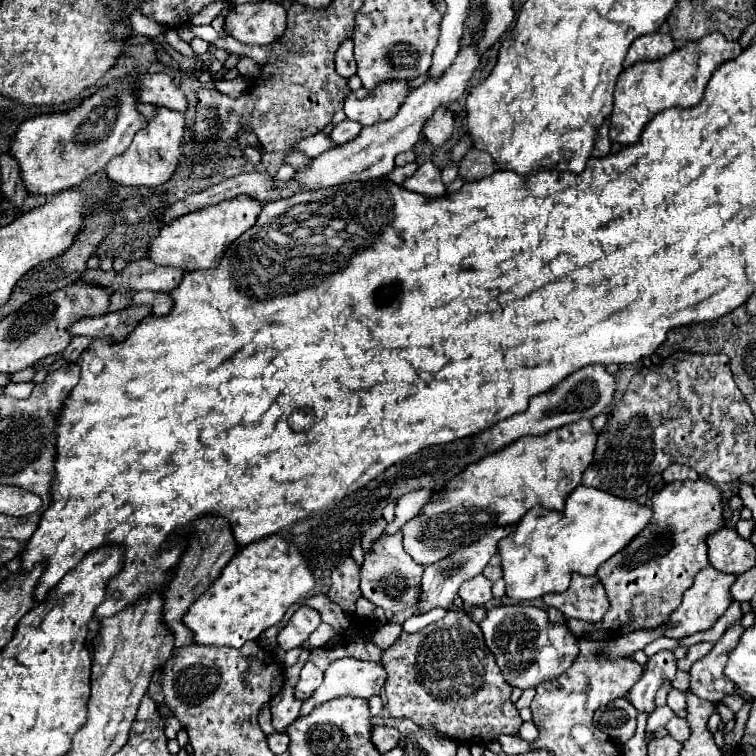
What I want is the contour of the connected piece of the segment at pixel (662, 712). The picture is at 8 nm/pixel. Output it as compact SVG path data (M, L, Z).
M663 706L663 708L655 708L655 712L651 712L649 722L647 722L647 730L645 730L645 742L647 736L653 736L659 728L663 728L667 724L667 720L671 720L671 708Z

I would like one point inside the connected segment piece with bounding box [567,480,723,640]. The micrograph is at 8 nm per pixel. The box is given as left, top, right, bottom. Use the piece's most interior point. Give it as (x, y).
(646, 582)

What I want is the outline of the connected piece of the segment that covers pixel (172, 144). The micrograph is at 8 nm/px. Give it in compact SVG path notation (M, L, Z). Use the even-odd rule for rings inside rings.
M155 106L155 116L147 122L147 128L139 130L131 146L107 164L107 176L117 184L127 186L159 186L175 172L181 144L185 144L185 116L181 112Z

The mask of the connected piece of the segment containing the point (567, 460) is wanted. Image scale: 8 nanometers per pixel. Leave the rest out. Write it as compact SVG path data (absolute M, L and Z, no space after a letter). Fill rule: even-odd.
M579 420L539 438L523 436L509 446L487 454L453 476L415 518L401 526L403 548L415 562L427 566L435 564L435 560L443 560L457 548L479 540L479 536L485 536L491 528L517 524L535 504L561 512L567 496L581 484L581 472L585 472L593 460L595 442L597 432L593 430L591 420Z

